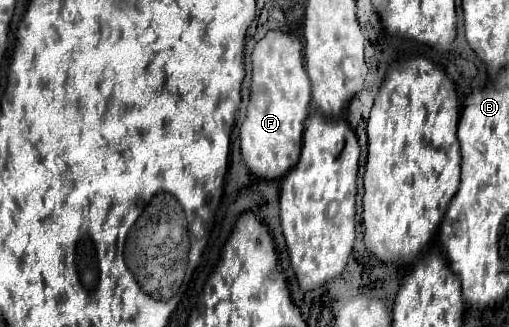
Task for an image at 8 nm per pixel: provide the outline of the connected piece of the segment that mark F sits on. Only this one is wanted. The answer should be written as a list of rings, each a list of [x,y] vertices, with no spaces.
[[[269,31],[253,55],[251,101],[241,125],[241,155],[251,173],[263,179],[283,177],[299,159],[303,123],[311,113],[311,83],[303,65],[301,41],[283,31]]]

